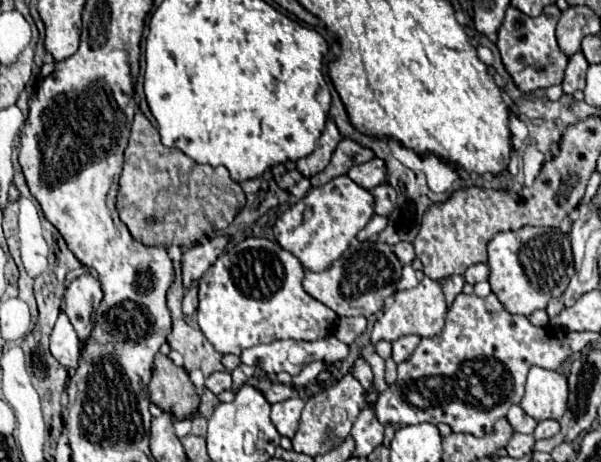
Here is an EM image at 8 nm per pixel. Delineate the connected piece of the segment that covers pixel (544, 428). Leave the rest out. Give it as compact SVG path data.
M540 421L534 431L534 439L548 439L554 437L558 431L560 431L558 421Z

